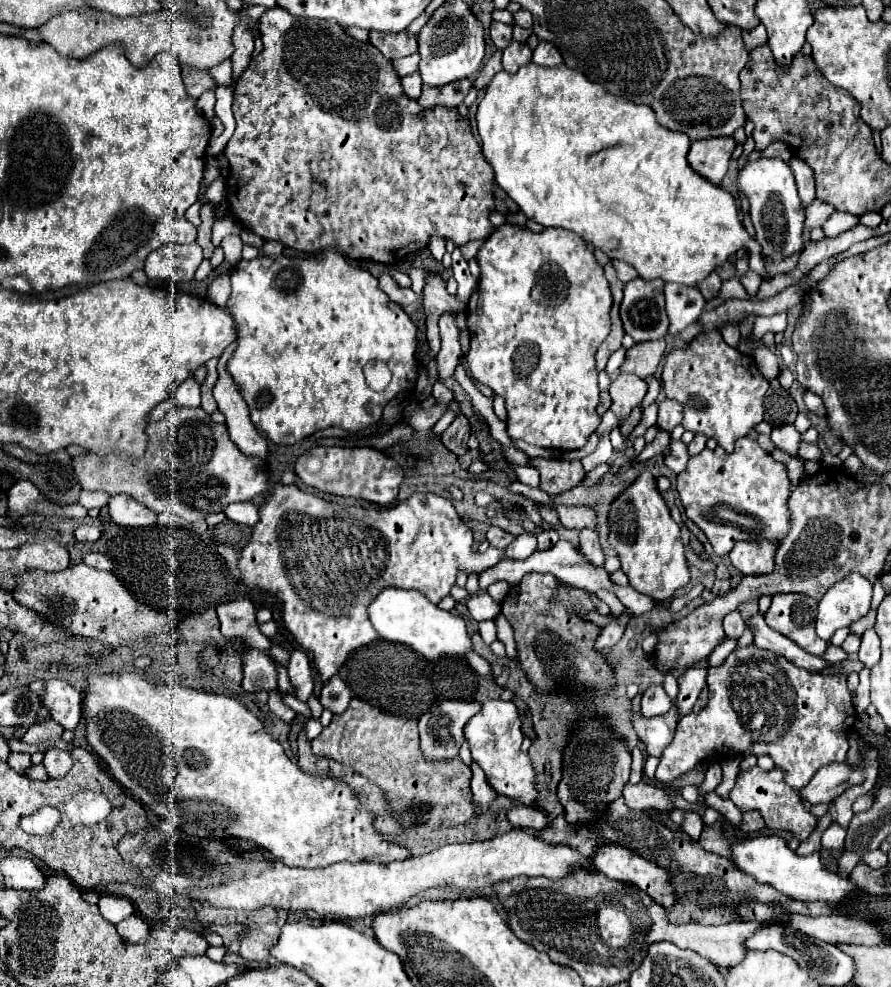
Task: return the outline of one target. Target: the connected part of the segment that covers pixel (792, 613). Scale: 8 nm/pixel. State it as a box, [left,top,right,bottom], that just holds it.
[765,594,829,656]

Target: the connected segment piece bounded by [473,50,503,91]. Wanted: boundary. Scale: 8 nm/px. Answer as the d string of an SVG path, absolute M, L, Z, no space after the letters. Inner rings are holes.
M498 50L484 65L477 79L473 83L473 86L478 91L485 89L492 80L493 76L503 69L501 65L501 58L502 51Z

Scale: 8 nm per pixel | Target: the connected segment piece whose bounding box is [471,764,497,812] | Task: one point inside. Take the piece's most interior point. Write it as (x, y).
(482, 793)

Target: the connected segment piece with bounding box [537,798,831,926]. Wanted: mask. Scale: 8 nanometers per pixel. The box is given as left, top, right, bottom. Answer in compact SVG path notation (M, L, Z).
M619 798L611 804L611 812L605 816L603 822L597 826L569 826L559 814L553 824L549 824L545 830L537 834L543 842L555 842L563 846L573 846L573 850L579 850L579 854L591 856L595 852L595 846L599 842L617 842L639 856L647 858L649 862L655 862L663 870L669 870L669 882L673 884L673 896L675 904L671 910L667 910L667 918L671 924L681 922L705 922L705 926L719 926L725 922L737 922L741 920L737 914L737 908L743 900L757 900L769 906L781 906L787 914L805 914L805 916L819 916L829 914L829 906L825 902L801 902L793 900L789 896L777 894L771 886L759 884L741 870L735 870L731 862L715 852L707 852L699 846L697 840L691 840L685 832L673 832L661 822L651 820L645 812L629 810Z

